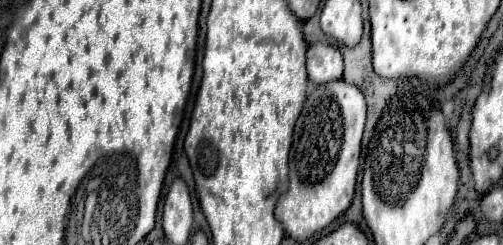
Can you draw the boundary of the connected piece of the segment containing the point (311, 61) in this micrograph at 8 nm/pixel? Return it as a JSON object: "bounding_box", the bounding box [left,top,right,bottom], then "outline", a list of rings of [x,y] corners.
{"bounding_box":[306,43,344,85],"outline":[[[314,43],[308,47],[306,53],[308,61],[308,77],[312,83],[322,85],[328,81],[336,81],[342,79],[342,71],[344,71],[344,63],[342,63],[342,53],[326,43]]]}

